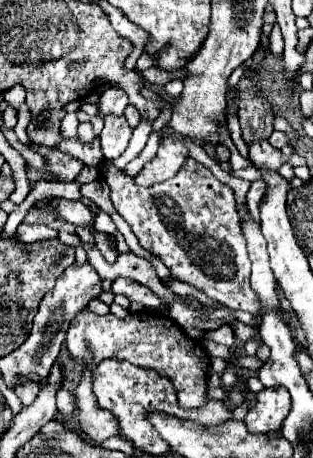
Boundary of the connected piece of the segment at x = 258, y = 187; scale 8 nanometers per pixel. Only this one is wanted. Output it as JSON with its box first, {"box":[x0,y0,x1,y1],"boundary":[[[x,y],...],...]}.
{"box":[247,179,266,223],"boundary":[[[257,179],[251,183],[247,193],[247,206],[256,223],[260,223],[259,203],[265,190],[266,184],[264,181],[262,179]]]}

